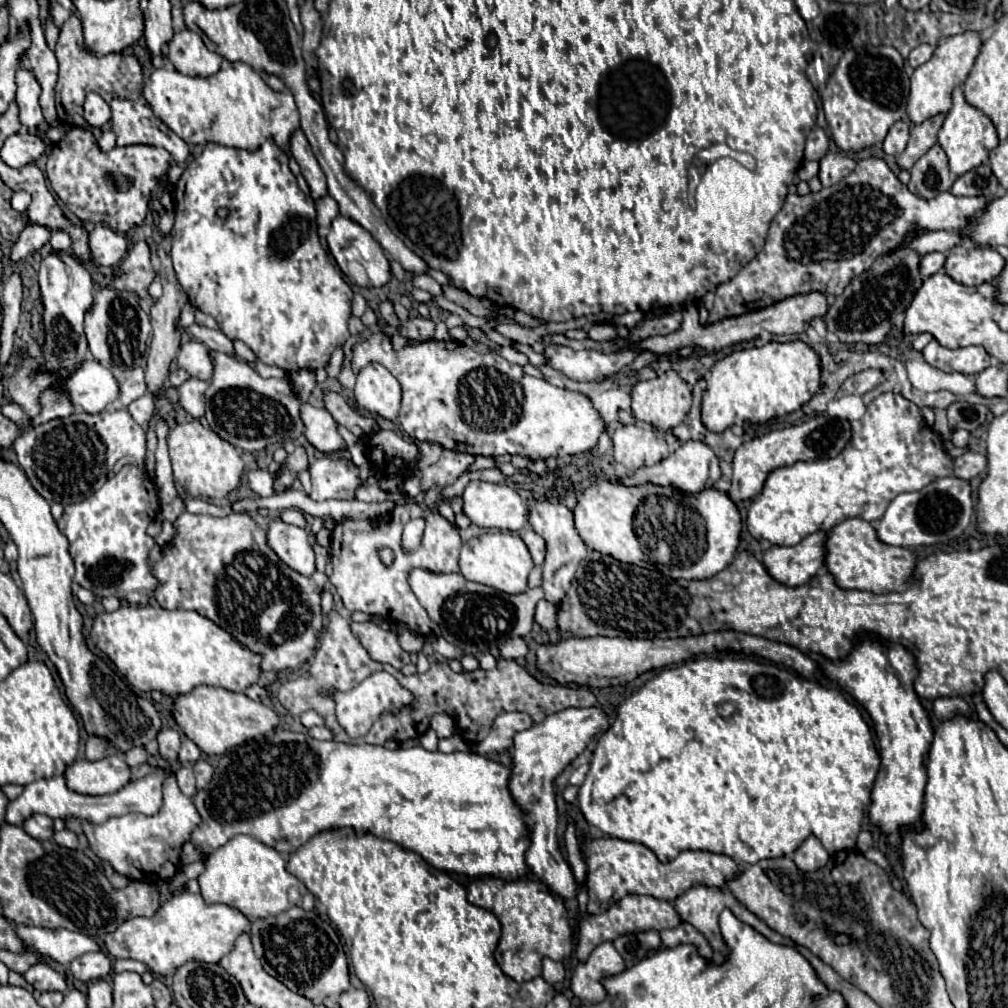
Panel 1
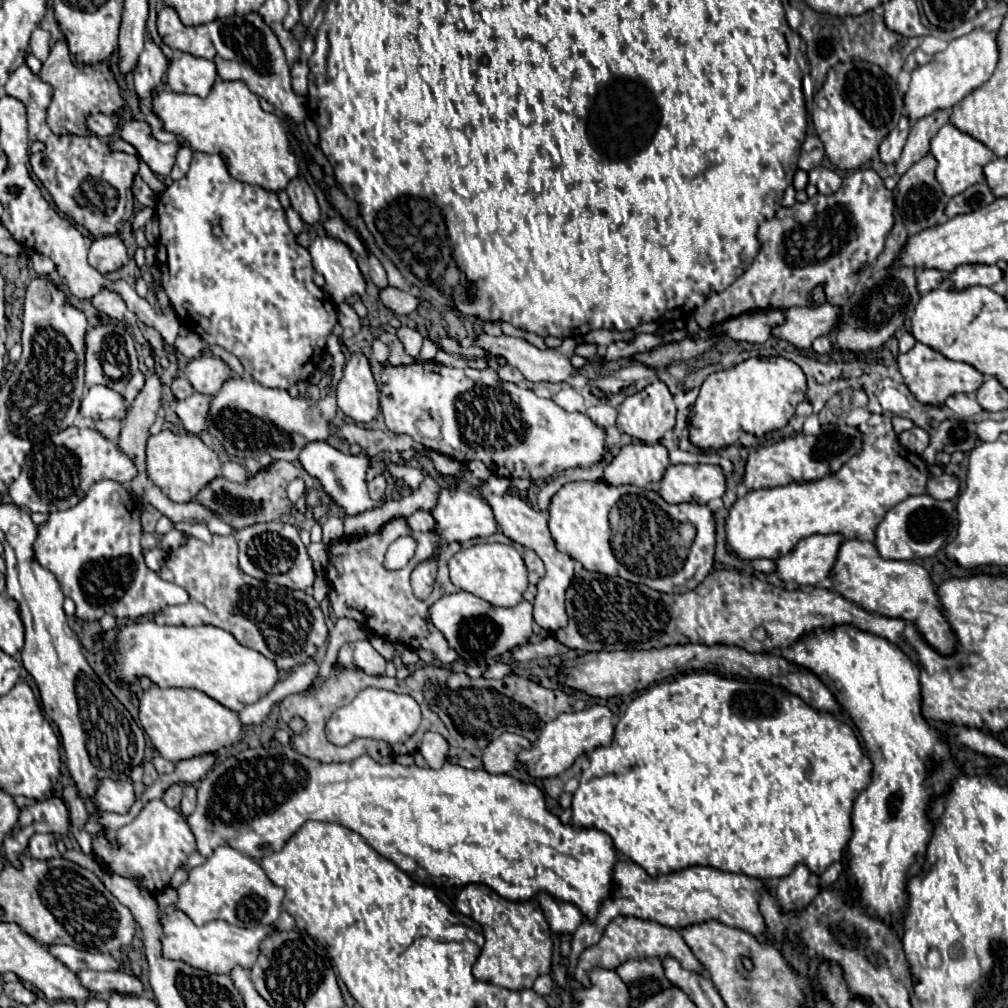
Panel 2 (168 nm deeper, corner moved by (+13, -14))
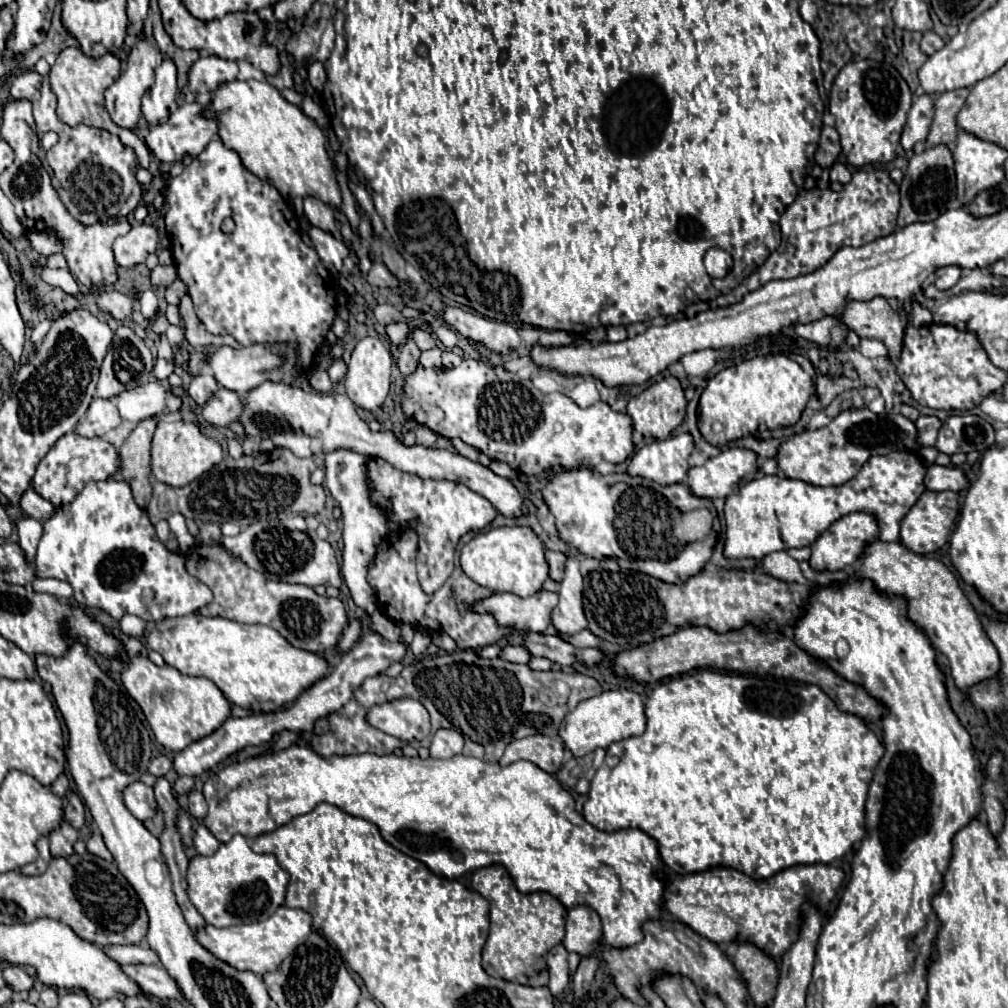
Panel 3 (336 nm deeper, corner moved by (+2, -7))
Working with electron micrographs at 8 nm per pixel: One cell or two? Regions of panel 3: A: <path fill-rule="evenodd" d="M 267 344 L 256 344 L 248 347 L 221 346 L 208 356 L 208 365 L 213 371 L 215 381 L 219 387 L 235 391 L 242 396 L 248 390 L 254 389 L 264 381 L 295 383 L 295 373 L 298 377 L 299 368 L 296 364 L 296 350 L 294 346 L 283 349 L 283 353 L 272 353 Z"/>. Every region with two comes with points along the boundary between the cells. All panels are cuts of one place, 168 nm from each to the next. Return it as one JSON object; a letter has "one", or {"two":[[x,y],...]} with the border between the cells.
{"A":"one"}

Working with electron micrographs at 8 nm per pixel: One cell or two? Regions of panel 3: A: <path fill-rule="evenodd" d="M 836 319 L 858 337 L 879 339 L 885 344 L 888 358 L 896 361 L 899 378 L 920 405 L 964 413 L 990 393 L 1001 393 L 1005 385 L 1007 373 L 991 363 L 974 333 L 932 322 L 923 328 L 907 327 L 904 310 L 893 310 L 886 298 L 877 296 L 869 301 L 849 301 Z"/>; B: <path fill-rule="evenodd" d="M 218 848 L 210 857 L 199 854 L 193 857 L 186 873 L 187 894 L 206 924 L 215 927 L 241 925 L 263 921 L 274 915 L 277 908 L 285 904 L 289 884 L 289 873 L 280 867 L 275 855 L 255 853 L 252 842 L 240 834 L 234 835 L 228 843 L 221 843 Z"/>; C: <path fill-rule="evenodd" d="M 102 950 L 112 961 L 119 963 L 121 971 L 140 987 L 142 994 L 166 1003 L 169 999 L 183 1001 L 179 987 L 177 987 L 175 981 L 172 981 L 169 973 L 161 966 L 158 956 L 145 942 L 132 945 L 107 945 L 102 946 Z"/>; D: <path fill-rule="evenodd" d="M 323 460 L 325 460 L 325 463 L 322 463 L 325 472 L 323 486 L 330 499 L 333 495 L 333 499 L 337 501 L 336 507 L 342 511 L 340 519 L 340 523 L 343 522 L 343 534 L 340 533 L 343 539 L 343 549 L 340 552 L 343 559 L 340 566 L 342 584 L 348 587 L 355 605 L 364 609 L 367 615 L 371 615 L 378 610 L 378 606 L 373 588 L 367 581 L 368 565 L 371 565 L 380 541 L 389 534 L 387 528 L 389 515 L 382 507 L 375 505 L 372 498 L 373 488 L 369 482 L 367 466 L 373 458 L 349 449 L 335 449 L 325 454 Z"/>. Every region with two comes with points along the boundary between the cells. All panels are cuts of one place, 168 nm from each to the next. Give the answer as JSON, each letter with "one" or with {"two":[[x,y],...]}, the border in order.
{"A":{"two":[[907,327],[903,332],[901,348],[896,361]]},"B":"one","C":{"two":[[159,964],[125,963],[121,966]]},"D":"one"}

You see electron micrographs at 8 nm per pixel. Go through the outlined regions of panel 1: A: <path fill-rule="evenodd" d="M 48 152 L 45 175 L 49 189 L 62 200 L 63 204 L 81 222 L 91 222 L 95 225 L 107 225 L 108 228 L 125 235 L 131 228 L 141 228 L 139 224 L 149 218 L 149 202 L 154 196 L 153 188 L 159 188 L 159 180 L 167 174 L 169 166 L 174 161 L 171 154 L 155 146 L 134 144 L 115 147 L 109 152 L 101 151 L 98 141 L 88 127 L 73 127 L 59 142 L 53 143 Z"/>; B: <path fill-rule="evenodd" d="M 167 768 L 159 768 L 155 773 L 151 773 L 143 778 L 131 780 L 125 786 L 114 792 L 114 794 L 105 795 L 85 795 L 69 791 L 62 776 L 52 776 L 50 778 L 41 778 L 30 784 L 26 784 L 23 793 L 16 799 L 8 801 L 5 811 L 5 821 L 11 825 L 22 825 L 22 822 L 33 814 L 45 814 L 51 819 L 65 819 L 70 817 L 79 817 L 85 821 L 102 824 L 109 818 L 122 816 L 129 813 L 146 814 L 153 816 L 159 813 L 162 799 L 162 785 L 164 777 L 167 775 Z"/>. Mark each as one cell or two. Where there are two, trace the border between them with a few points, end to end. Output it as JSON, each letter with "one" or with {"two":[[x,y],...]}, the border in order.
{"A":"one","B":"one"}

